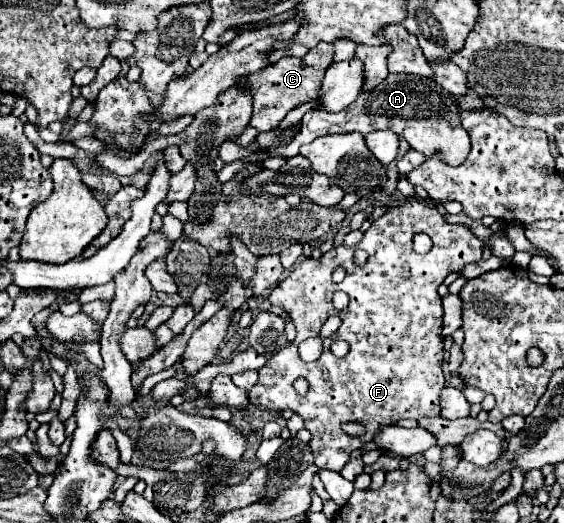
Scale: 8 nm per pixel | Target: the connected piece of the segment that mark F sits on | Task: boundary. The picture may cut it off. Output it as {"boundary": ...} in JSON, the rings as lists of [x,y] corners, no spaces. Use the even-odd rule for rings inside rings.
{"boundary":[[[415,197],[407,199],[403,205],[393,207],[383,217],[375,219],[371,227],[365,231],[365,237],[359,245],[339,245],[333,247],[329,253],[323,253],[319,259],[305,259],[291,271],[271,293],[267,295],[267,301],[271,305],[283,307],[297,329],[297,339],[289,343],[285,349],[275,353],[267,363],[259,369],[259,381],[255,387],[247,391],[249,401],[257,407],[265,409],[291,409],[297,413],[305,429],[313,435],[309,441],[313,463],[319,469],[329,471],[341,471],[343,465],[349,461],[349,453],[353,449],[361,449],[365,443],[375,439],[375,433],[385,425],[395,425],[399,419],[421,419],[421,417],[437,417],[439,415],[439,391],[445,387],[445,377],[441,371],[443,365],[443,337],[441,337],[441,297],[437,295],[437,287],[445,281],[445,277],[451,271],[461,271],[467,263],[475,263],[481,259],[483,243],[473,231],[465,225],[451,225],[445,221],[445,217],[435,209],[427,207],[425,201],[419,201]],[[417,233],[425,233],[433,239],[433,247],[429,253],[419,255],[413,249],[413,237]],[[357,249],[365,249],[369,253],[369,259],[365,265],[355,265],[353,255]],[[343,267],[345,279],[341,283],[331,281],[331,273]],[[345,291],[349,295],[349,305],[345,309],[333,307],[333,293]],[[331,317],[341,317],[341,327],[327,339],[323,339],[323,355],[313,363],[303,363],[297,345],[305,341],[307,337],[319,337],[321,325]],[[335,339],[343,339],[349,343],[349,353],[343,359],[337,359],[331,353],[331,343]],[[295,379],[307,379],[309,391],[305,395],[299,395],[293,387]],[[347,421],[359,421],[365,425],[363,437],[349,437],[341,431],[341,425]]]}

